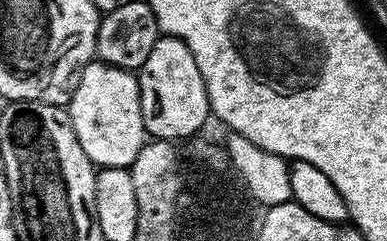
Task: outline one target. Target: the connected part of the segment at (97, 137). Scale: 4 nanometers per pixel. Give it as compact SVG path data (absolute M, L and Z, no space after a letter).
M89 63L80 74L66 110L72 118L78 145L82 145L86 157L93 165L97 168L131 168L146 142L140 104L140 80L133 72L112 67L109 63Z

